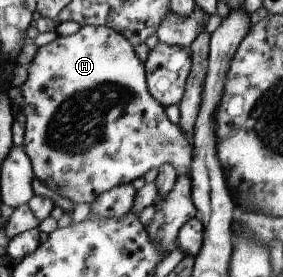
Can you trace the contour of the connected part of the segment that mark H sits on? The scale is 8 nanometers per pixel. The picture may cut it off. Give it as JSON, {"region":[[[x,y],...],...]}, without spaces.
{"region":[[[81,26],[79,30],[72,35],[62,36],[57,34],[52,42],[37,47],[35,55],[29,62],[25,81],[21,84],[22,90],[22,109],[24,113],[24,132],[21,147],[31,164],[33,177],[42,182],[46,188],[49,188],[61,198],[68,198],[73,205],[81,203],[90,203],[99,194],[110,190],[113,186],[124,183],[131,183],[132,180],[142,176],[150,168],[158,168],[162,164],[170,164],[172,168],[184,166],[188,168],[189,162],[192,162],[192,144],[188,138],[182,134],[182,130],[177,124],[170,123],[164,114],[164,107],[156,102],[148,92],[146,86],[143,62],[140,61],[133,46],[115,30],[110,30],[106,26]]]}

